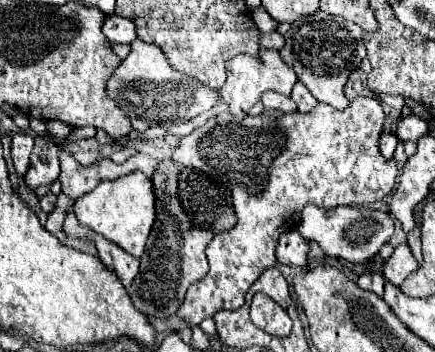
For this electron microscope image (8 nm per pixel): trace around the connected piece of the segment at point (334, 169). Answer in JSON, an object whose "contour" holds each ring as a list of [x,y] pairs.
{"contour":[[[358,96],[350,102],[350,106],[346,110],[334,110],[332,106],[328,104],[316,104],[314,110],[310,114],[302,114],[302,112],[294,112],[294,114],[278,114],[278,112],[264,112],[260,116],[246,116],[246,118],[236,118],[234,114],[218,114],[214,118],[210,118],[202,128],[194,130],[192,134],[184,136],[180,146],[176,148],[176,152],[172,154],[172,160],[186,166],[186,164],[208,164],[208,172],[216,174],[220,180],[230,180],[232,184],[232,198],[234,198],[234,208],[236,208],[236,216],[238,216],[238,222],[232,230],[228,232],[222,232],[222,234],[216,234],[214,240],[208,244],[206,248],[206,258],[208,258],[208,264],[210,264],[210,270],[208,274],[196,282],[194,286],[190,286],[190,290],[186,292],[186,298],[182,302],[182,306],[178,308],[178,318],[182,318],[190,328],[198,326],[202,320],[206,318],[212,318],[218,310],[238,310],[242,306],[242,300],[246,296],[246,292],[250,290],[250,286],[256,282],[256,278],[266,270],[266,268],[272,268],[278,264],[276,260],[276,244],[278,244],[278,238],[282,232],[290,232],[290,230],[296,230],[298,222],[302,222],[302,210],[306,204],[316,204],[320,208],[336,208],[336,206],[366,206],[366,204],[372,204],[380,198],[384,198],[386,194],[390,194],[390,190],[394,188],[394,182],[396,182],[396,160],[394,158],[382,158],[380,150],[378,150],[378,140],[382,136],[382,124],[384,124],[384,112],[382,112],[382,106],[376,98],[366,98],[366,96]]]}

